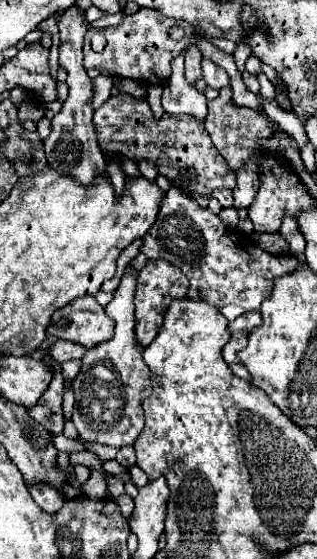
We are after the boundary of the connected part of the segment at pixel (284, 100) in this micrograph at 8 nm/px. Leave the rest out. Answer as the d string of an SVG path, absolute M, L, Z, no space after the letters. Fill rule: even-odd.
M274 83L276 87L276 101L278 101L278 107L284 109L284 111L290 111L292 105L290 105L290 99L288 99L288 93L286 93L286 87L282 83Z

